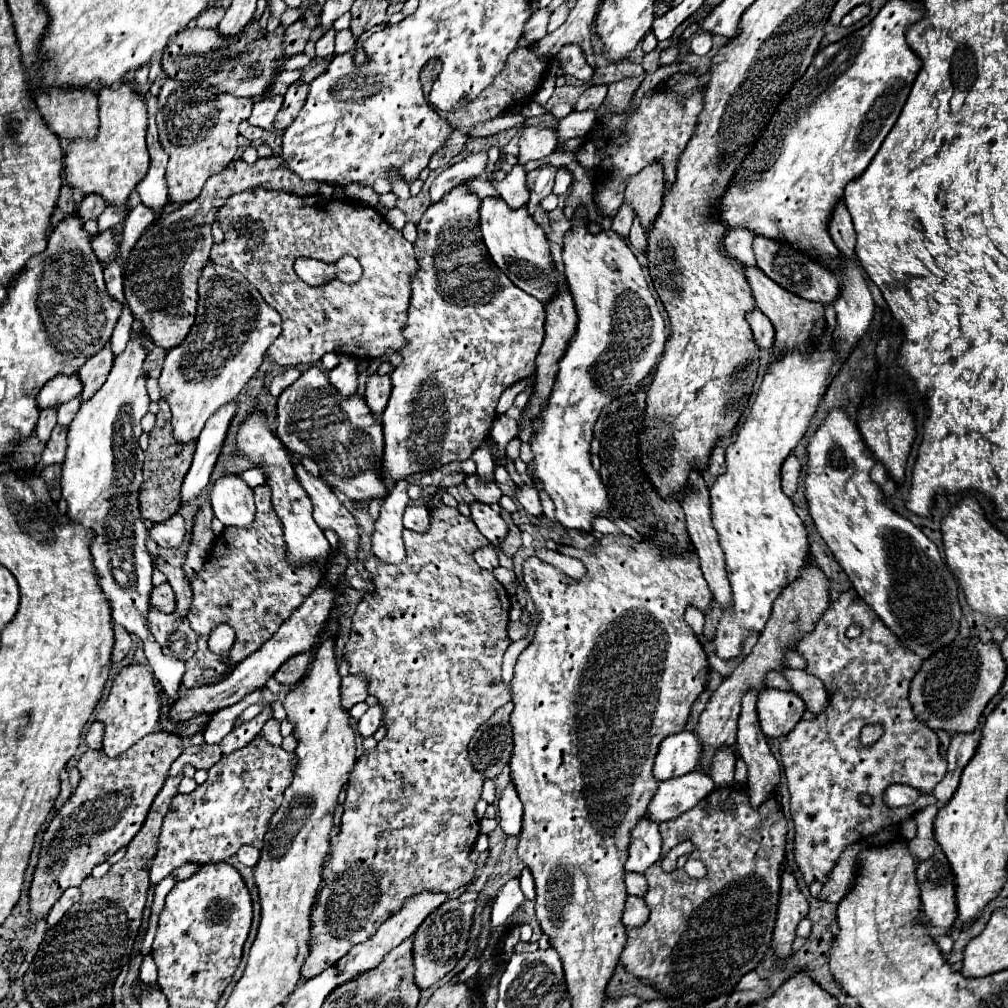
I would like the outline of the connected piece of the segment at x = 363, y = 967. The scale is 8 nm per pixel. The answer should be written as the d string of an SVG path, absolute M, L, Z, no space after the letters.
M419 892L419 894L411 896L397 914L393 914L389 920L385 920L385 922L379 926L379 930L377 930L375 936L371 936L371 938L369 938L367 942L363 942L363 944L353 946L353 948L337 962L337 970L339 970L337 986L345 984L345 982L351 982L351 980L355 980L359 974L363 974L363 972L373 970L375 966L379 966L379 962L383 960L383 956L385 956L387 952L391 952L395 946L399 946L405 938L413 936L415 930L419 928L419 924L421 924L433 910L437 910L447 898L449 898L447 894L433 894L433 892Z

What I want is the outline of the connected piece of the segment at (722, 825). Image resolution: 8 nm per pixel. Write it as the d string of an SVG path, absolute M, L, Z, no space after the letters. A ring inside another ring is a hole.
M729 786L713 790L705 800L701 800L699 806L693 806L689 812L683 812L669 822L661 822L659 832L663 838L661 858L673 846L685 840L693 844L693 850L677 860L677 868L673 872L665 872L661 868L661 860L657 860L645 872L649 890L643 900L649 906L651 916L647 924L629 930L627 946L621 954L621 964L631 976L649 980L649 984L667 996L713 996L713 1000L707 1000L705 1004L721 1006L727 994L735 990L737 980L745 972L757 968L771 946L779 902L779 876L785 860L787 820L783 818L781 806L775 802L775 798L769 798L761 808L753 808L743 788ZM689 858L697 858L707 866L705 878L695 880L687 876L683 866Z

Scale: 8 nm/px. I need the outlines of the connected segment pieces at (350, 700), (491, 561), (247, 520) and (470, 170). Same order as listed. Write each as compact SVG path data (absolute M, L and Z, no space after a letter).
M347 676L341 680L341 694L343 694L343 706L347 706L347 712L363 702L367 698L367 680L359 676Z
M485 546L485 548L479 548L475 554L473 554L475 562L485 568L485 570L493 570L499 566L499 556L497 556L497 550L493 546Z
M225 474L215 482L211 490L211 504L215 516L225 526L245 528L251 526L255 518L253 490L237 474Z
M477 152L477 154L469 154L465 160L445 168L431 184L431 200L437 202L441 200L443 194L447 194L451 188L477 178L479 174L483 174L487 164L487 154L485 152Z

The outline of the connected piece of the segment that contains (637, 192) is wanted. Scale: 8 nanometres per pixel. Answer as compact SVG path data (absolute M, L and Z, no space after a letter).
M657 164L647 166L643 172L633 176L625 190L625 202L635 210L647 232L663 206L663 168Z

